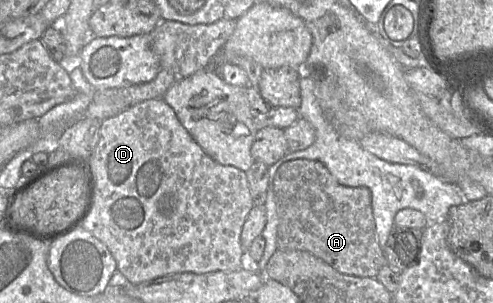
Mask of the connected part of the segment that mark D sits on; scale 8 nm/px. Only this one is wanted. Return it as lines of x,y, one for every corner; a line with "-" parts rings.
163,98
145,100
102,121
100,139
89,163
94,200
82,226
107,246
117,262
118,270
130,283
146,283
175,273
205,274
216,271
236,271
244,267
246,256
241,244
241,232
248,214
254,207
246,172
234,166
222,165
207,155
183,127
174,110

